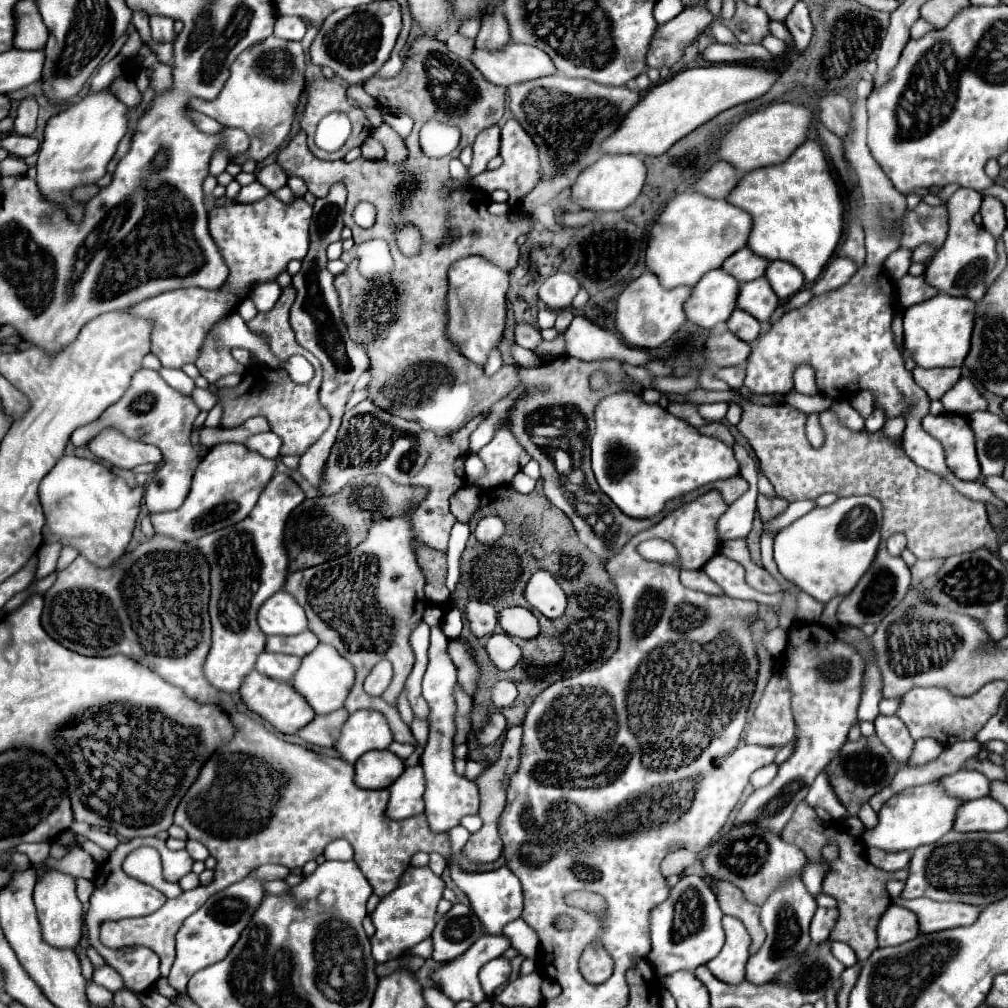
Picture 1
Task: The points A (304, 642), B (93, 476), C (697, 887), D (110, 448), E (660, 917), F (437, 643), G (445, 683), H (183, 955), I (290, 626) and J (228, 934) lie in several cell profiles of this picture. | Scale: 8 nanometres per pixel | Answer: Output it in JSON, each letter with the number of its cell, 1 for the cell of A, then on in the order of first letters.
{"A":1,"B":2,"C":3,"D":4,"E":3,"F":5,"G":5,"H":6,"I":7,"J":6}

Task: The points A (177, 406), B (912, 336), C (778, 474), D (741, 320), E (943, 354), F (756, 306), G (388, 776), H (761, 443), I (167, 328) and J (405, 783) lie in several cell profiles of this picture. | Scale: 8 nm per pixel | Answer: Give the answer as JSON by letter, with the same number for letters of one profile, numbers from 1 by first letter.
{"A":1,"B":2,"C":3,"D":4,"E":2,"F":5,"G":6,"H":3,"I":7,"J":8}

